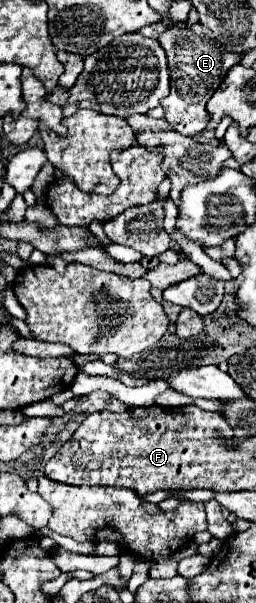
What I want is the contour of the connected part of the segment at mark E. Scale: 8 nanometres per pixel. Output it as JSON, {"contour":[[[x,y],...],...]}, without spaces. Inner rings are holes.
{"contour":[[[178,24],[158,38],[160,46],[166,50],[170,66],[170,94],[160,102],[164,108],[164,118],[182,136],[198,136],[206,130],[210,114],[206,112],[208,98],[218,90],[224,76],[232,66],[240,62],[240,54],[230,54],[226,48],[212,40],[208,30],[196,24]]]}

